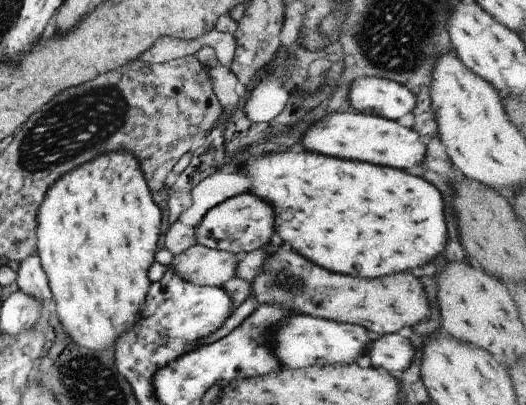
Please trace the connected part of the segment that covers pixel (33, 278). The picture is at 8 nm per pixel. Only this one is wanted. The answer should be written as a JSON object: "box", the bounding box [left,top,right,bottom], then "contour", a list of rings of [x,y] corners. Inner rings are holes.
{"box":[17,254,52,332],"contour":[[[31,254],[27,256],[23,262],[19,265],[17,271],[17,286],[21,292],[27,292],[31,294],[31,298],[39,298],[39,302],[43,304],[41,308],[41,318],[39,322],[32,326],[33,330],[37,332],[46,332],[49,322],[49,316],[51,316],[52,306],[49,306],[49,302],[52,299],[52,292],[48,285],[47,274],[41,266],[41,260],[39,254]]]}

